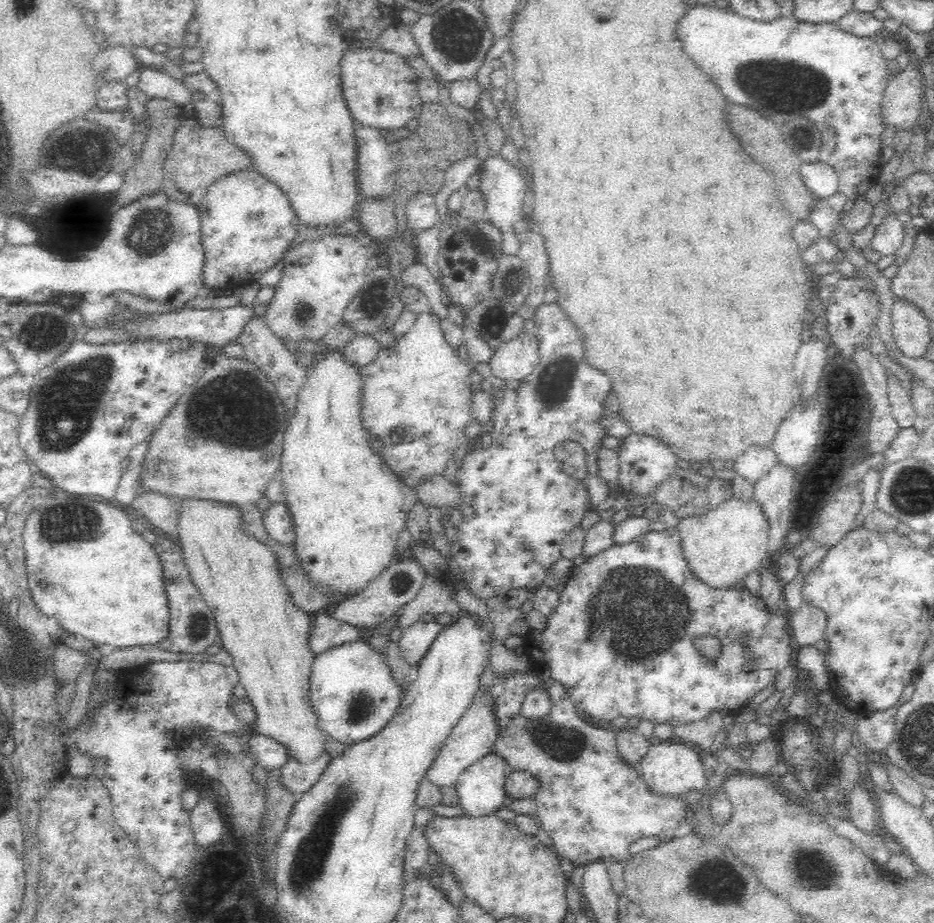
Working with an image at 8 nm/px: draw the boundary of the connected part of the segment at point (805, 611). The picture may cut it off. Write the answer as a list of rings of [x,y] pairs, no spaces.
[[[802,602],[798,608],[788,613],[790,625],[796,642],[800,645],[812,645],[816,638],[824,636],[827,630],[826,612],[813,604]]]

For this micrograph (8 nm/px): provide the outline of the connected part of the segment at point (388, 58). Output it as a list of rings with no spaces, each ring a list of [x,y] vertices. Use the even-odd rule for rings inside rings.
[[[348,46],[338,64],[340,90],[354,124],[395,132],[412,118],[419,118],[424,104],[422,79],[407,58],[382,48],[350,49]]]

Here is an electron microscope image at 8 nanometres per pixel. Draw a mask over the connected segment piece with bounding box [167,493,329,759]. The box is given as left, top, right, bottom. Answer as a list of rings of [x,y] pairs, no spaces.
[[[168,493],[167,496],[171,496],[171,500],[174,501],[176,539],[180,545],[180,549],[182,549],[182,558],[189,570],[189,579],[198,587],[202,598],[215,614],[218,622],[218,629],[220,631],[219,645],[228,650],[233,656],[233,665],[239,672],[241,685],[247,692],[246,698],[255,706],[257,719],[252,726],[251,731],[261,732],[262,734],[266,733],[272,738],[279,740],[288,747],[291,756],[297,756],[298,758],[304,759],[314,758],[320,750],[324,750],[325,742],[329,737],[317,725],[317,718],[313,713],[313,706],[311,703],[311,664],[313,663],[313,658],[316,656],[313,647],[311,646],[314,623],[310,620],[310,611],[302,610],[302,607],[294,602],[293,595],[285,581],[285,575],[281,568],[281,559],[279,558],[277,551],[273,546],[269,545],[269,542],[266,542],[265,539],[258,538],[256,534],[253,534],[253,530],[249,530],[249,523],[245,522],[246,506],[240,506],[236,502],[227,502],[220,498],[202,498],[201,495],[194,494]]]

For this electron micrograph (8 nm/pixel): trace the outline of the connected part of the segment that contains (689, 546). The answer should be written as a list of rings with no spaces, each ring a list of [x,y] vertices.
[[[733,494],[700,516],[682,516],[677,527],[684,556],[692,570],[710,586],[733,586],[747,573],[760,568],[769,538],[769,517],[764,502],[753,496],[743,500]]]

